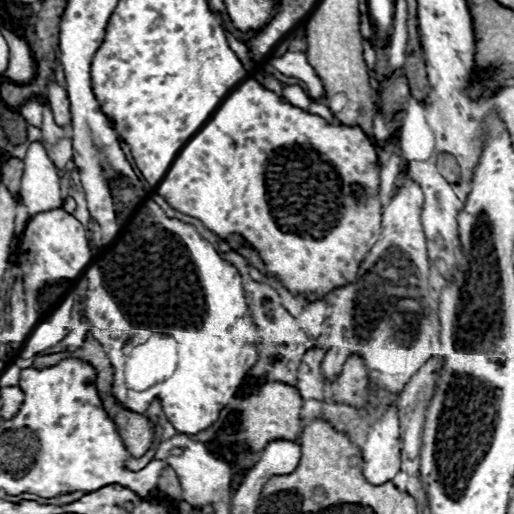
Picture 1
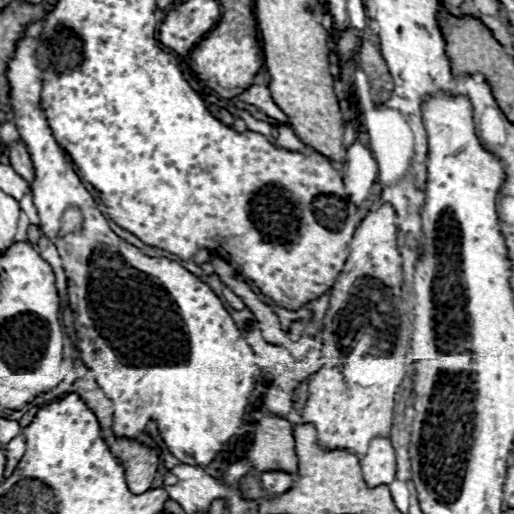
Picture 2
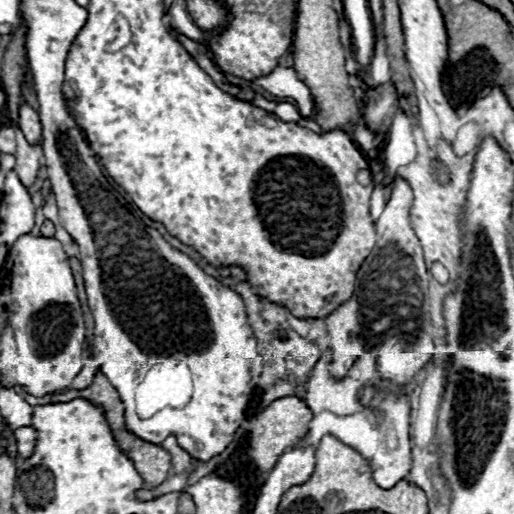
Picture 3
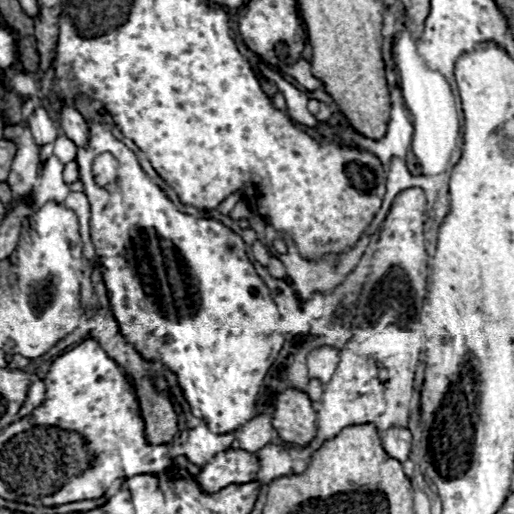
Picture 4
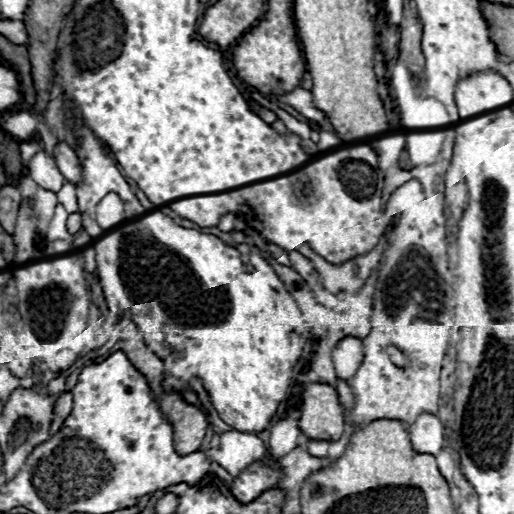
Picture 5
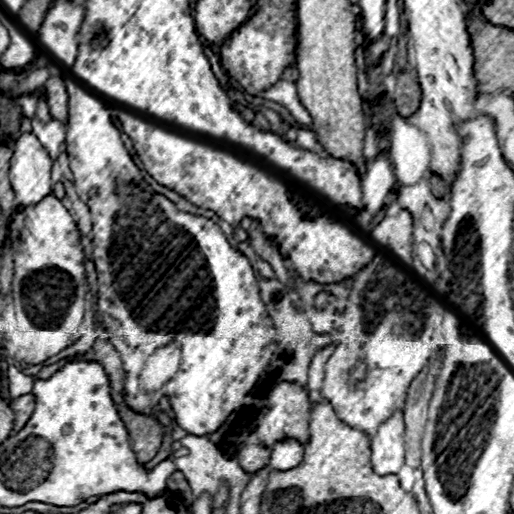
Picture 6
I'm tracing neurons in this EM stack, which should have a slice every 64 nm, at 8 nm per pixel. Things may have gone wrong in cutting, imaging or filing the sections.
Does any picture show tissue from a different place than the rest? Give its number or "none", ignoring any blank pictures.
none

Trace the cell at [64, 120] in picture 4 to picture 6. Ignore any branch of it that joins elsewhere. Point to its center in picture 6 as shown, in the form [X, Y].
[57, 95]

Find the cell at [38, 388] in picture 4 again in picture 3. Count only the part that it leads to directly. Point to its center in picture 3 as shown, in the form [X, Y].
[27, 437]

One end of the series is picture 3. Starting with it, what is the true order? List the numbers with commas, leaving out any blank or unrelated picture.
3, 1, 6, 2, 5, 4

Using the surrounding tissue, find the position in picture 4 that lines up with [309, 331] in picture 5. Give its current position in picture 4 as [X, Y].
[285, 336]

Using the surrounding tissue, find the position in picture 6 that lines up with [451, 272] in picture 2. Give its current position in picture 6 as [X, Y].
[463, 286]

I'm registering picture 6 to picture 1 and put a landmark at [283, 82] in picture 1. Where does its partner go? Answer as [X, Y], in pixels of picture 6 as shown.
[272, 112]

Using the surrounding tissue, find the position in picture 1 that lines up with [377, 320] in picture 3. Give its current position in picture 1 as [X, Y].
[374, 314]

